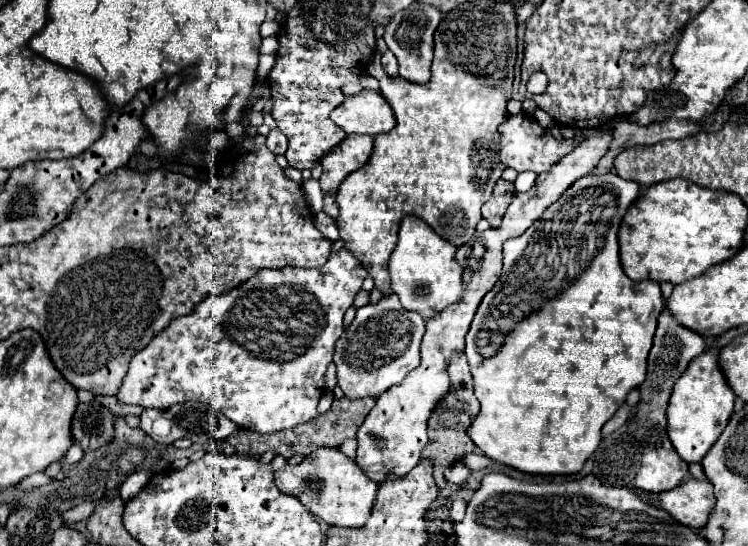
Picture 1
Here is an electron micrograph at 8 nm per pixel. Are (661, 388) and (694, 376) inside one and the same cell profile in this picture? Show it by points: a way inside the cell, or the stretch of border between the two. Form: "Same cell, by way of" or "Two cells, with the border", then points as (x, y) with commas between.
Two cells, with the border (671, 442), (667, 433), (666, 414), (673, 385), (683, 375), (689, 363), (695, 357), (704, 353), (707, 348)

